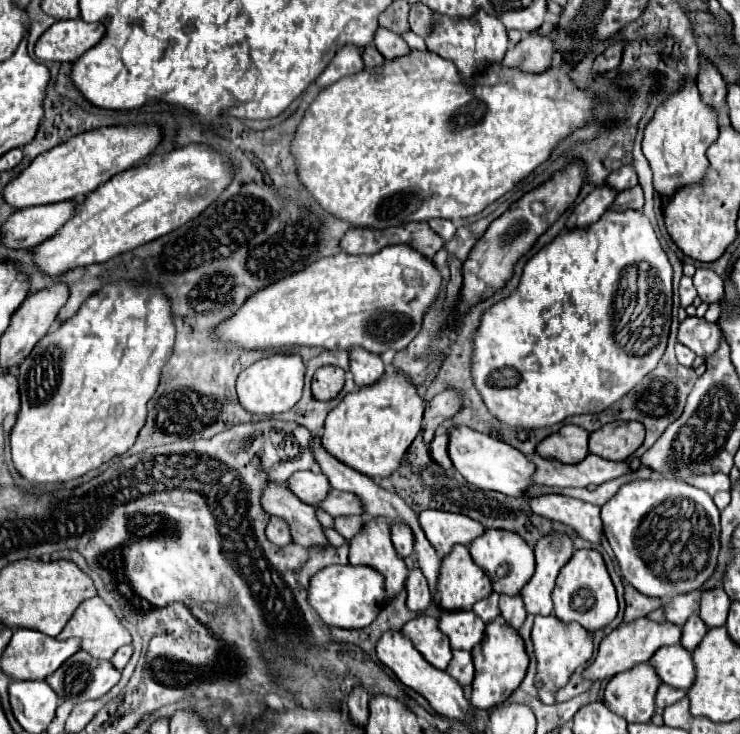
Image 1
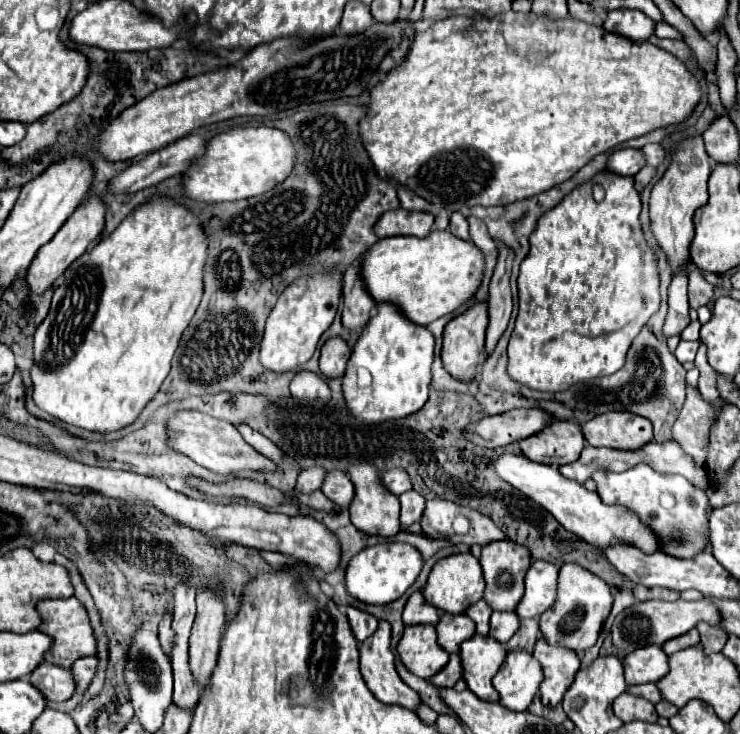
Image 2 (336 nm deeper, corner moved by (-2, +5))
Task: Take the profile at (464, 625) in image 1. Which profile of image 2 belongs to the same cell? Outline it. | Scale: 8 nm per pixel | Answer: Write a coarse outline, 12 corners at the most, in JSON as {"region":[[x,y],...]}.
{"region":[[442,614],[436,624],[438,644],[458,652],[474,636],[466,614]]}

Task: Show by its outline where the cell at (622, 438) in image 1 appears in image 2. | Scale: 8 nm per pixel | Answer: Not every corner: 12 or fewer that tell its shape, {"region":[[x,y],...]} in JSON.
{"region":[[606,412],[582,424],[590,446],[638,450],[654,440],[652,422]]}

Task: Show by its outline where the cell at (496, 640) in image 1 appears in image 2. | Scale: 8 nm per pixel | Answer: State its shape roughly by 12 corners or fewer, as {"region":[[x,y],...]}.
{"region":[[472,636],[460,644],[462,678],[480,700],[498,702],[492,686],[506,648]]}

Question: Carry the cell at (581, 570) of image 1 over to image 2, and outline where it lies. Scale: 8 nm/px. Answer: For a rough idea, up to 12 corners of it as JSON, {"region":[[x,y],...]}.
{"region":[[564,564],[540,616],[552,646],[594,646],[612,608],[604,580]]}

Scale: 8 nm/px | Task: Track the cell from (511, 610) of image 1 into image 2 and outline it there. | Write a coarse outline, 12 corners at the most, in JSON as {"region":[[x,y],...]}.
{"region":[[492,612],[490,636],[506,644],[520,626],[516,612]]}

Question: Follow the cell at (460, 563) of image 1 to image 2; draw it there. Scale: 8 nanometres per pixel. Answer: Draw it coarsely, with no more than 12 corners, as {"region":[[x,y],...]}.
{"region":[[470,552],[438,560],[422,594],[448,614],[484,594]]}

